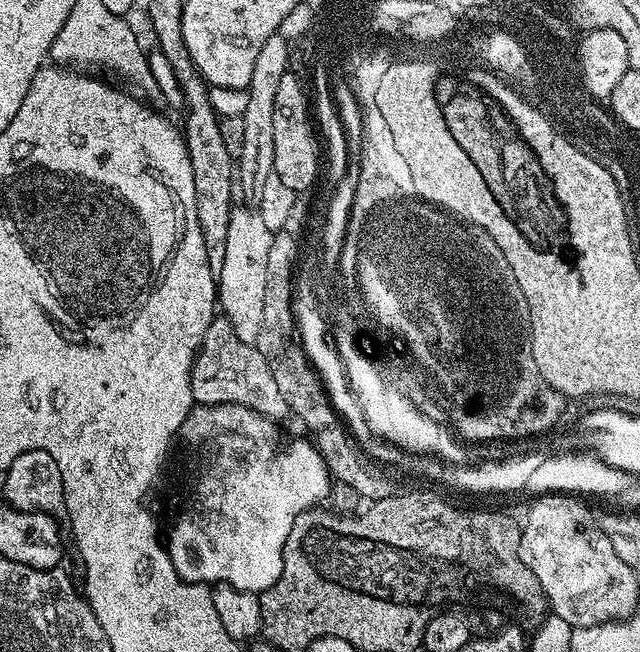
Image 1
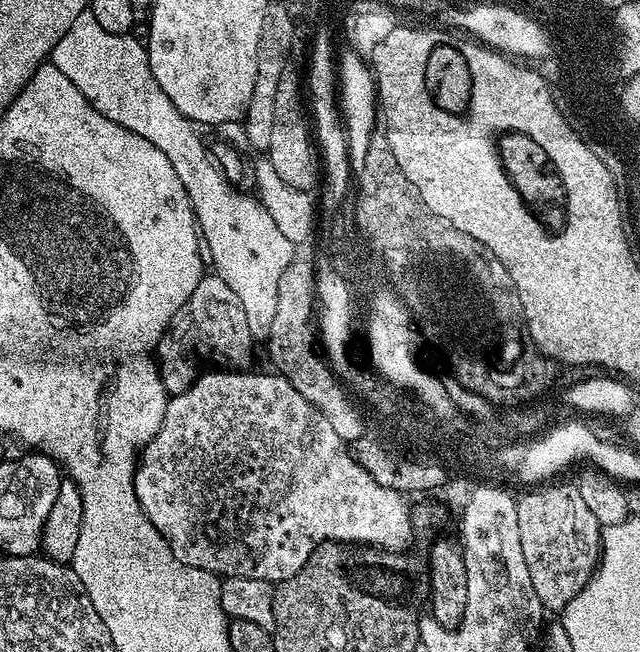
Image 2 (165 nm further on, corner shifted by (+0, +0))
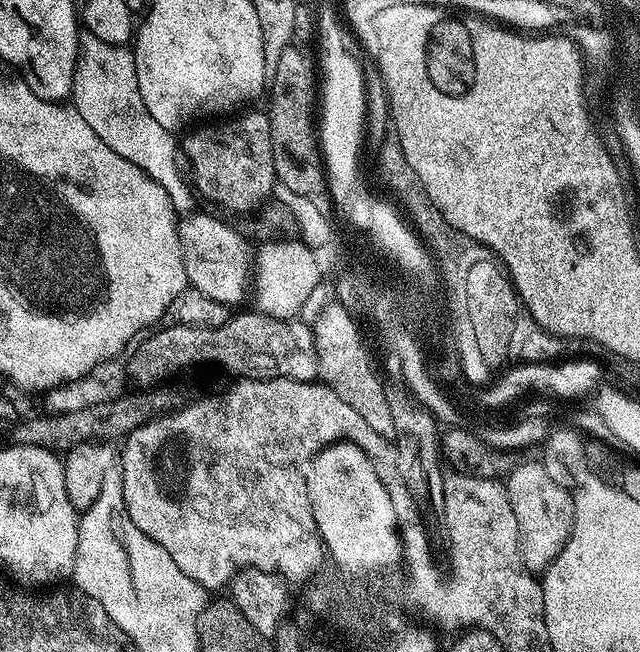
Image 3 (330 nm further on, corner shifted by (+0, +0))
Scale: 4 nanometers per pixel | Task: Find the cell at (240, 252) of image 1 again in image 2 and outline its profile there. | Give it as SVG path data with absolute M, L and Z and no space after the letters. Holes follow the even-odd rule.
M85 14L74 18L74 26L70 26L70 30L66 30L62 38L58 38L58 46L52 48L50 63L58 70L62 70L62 74L66 74L66 78L70 78L70 82L74 82L78 90L82 90L85 98L102 115L118 122L118 126L129 128L134 134L146 138L151 144L158 146L158 150L162 150L166 158L170 158L170 166L174 166L174 174L178 174L186 194L192 199L192 211L196 213L196 222L202 233L211 267L212 264L216 267L213 268L215 275L222 277L230 286L230 290L238 294L238 302L242 302L242 310L246 310L246 318L252 320L255 331L259 333L267 330L268 323L275 312L276 282L280 268L288 264L288 247L291 243L278 230L277 223L267 213L259 199L230 184L220 168L213 163L209 149L208 152L204 149L199 134L195 132L197 129L193 121L187 120L158 86L152 68L148 64L147 47L141 41L139 44L134 37L135 35L132 34L102 30L102 26L98 26L98 18Z

